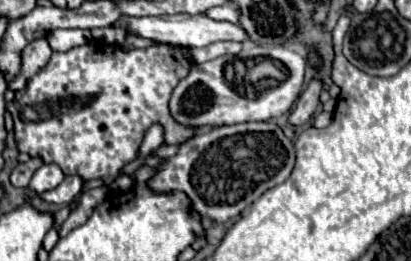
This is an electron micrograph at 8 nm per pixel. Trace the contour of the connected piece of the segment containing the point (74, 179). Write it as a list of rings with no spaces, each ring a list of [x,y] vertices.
[[[67,175],[57,189],[41,193],[39,199],[47,201],[47,203],[55,203],[55,205],[67,205],[67,203],[71,203],[73,199],[79,197],[79,193],[83,189],[83,183],[85,183],[83,177],[79,177],[79,175]]]

